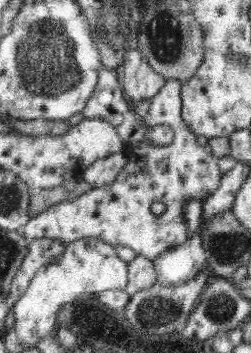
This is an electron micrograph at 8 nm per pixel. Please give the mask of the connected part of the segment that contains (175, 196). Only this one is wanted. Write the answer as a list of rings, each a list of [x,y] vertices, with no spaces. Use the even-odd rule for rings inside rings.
[[[166,79],[163,86],[149,98],[128,99],[131,111],[138,130],[142,130],[141,136],[134,141],[122,141],[123,166],[115,178],[106,185],[91,189],[83,196],[72,202],[64,201],[52,205],[30,218],[20,229],[25,241],[30,241],[41,236],[59,237],[66,243],[75,241],[76,238],[83,238],[89,235],[103,238],[107,243],[123,244],[132,248],[137,254],[143,255],[151,260],[157,258],[166,250],[175,248],[187,242],[189,236],[189,217],[187,217],[187,206],[191,202],[203,204],[209,196],[215,194],[221,186],[221,178],[224,175],[218,167],[218,158],[215,158],[207,146],[201,146],[196,141],[193,134],[184,124],[180,117],[180,81]],[[159,126],[169,126],[175,133],[175,142],[171,146],[157,146],[155,141],[151,141],[149,134],[159,128]],[[153,202],[163,202],[165,211],[162,214],[154,214],[151,210]]]

